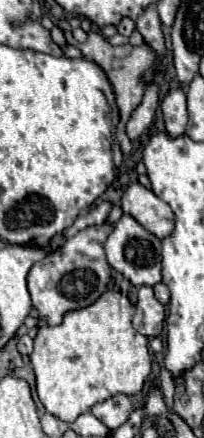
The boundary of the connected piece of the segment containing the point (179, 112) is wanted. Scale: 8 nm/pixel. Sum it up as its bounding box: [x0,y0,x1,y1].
[161,84,187,138]

